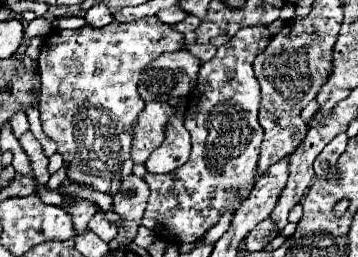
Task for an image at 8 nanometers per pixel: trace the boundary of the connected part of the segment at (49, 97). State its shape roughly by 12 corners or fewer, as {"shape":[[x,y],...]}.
{"shape":[[158,17],[52,31],[40,119],[68,179],[132,173],[138,75],[184,47]]}

